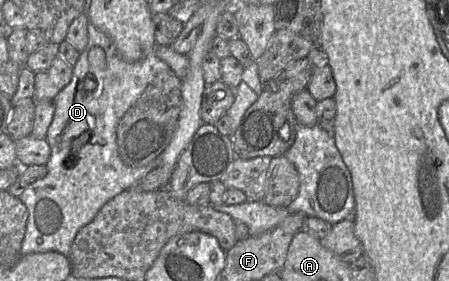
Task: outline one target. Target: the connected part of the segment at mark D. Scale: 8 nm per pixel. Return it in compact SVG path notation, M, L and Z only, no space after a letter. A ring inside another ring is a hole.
M90 21L87 25L87 46L79 55L73 66L71 81L58 93L54 99L55 112L48 129L46 141L51 148L50 158L46 164L47 175L28 185L19 197L28 211L26 233L21 247L21 256L32 253L59 252L69 259L71 245L78 231L97 215L99 210L113 197L131 188L149 172L161 166L160 155L142 167L130 167L120 158L116 141L116 128L126 111L139 99L147 85L154 77L169 71L167 63L160 60L155 53L149 54L137 62L126 62L118 54L110 38L98 30ZM94 47L101 47L106 57L106 67L97 72L94 77L96 88L92 92L85 92L84 79L92 75L89 71L89 52Z

